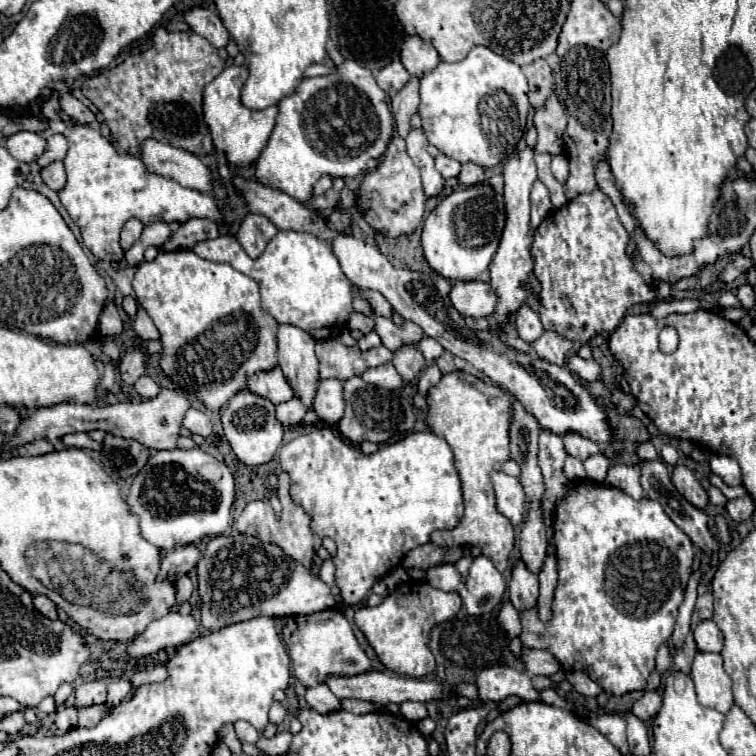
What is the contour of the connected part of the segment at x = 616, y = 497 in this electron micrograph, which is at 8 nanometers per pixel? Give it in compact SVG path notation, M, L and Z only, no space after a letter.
M575 479L569 485L569 491L563 495L563 499L557 503L555 507L555 517L553 517L553 537L551 537L551 545L555 549L555 557L557 557L557 571L559 571L559 581L555 587L555 595L553 595L553 603L551 603L551 619L549 621L539 621L537 619L537 611L533 609L525 609L519 613L523 631L519 635L523 649L545 649L549 651L559 665L563 667L563 671L583 671L587 673L597 685L603 687L605 693L611 695L625 695L631 691L639 691L645 687L649 673L655 669L655 655L657 649L661 647L661 643L671 635L675 619L677 619L677 609L683 603L683 593L687 587L687 581L693 573L693 543L691 539L667 517L667 513L663 511L661 503L649 497L643 497L639 501L635 501L633 497L629 497L627 493L623 493L621 489L613 487L613 485L605 485L605 483L595 483L589 479Z

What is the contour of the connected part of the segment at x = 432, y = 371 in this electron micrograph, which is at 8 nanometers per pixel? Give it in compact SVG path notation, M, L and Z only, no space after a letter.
M437 365L425 367L423 373L419 375L419 393L427 395L427 389L431 389L431 385L437 385L439 379L441 379L441 371Z

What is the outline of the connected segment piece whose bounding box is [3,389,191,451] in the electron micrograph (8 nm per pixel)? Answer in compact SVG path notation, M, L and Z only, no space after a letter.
M161 389L157 397L153 399L143 399L139 403L131 403L131 401L123 401L123 403L115 403L115 405L107 405L107 407L99 407L99 405L77 405L77 403L61 403L61 405L53 405L53 407L43 407L33 411L23 425L19 425L19 429L15 431L13 439L9 443L3 445L5 451L9 451L11 447L19 447L23 443L31 443L35 439L59 439L67 433L77 433L77 431L93 431L93 429L101 429L105 433L111 435L119 435L123 439L135 439L141 445L149 447L149 449L175 449L177 447L177 439L179 439L179 429L181 429L181 419L183 413L189 409L189 401L185 395L181 395L179 391L173 389Z

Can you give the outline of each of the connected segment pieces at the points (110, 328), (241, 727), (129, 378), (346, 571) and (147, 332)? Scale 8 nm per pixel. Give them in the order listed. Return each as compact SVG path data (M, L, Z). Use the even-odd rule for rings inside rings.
M109 301L99 319L99 333L103 337L113 337L113 335L119 335L121 331L123 331L123 321L119 317L119 311L115 309L115 303Z
M235 721L235 731L237 731L237 737L243 743L253 743L255 745L259 741L259 731L247 721Z
M133 349L129 353L123 355L123 359L119 361L119 373L125 385L133 385L143 373L145 373L145 351L141 349Z
M329 427L313 429L285 443L279 451L279 463L291 479L293 503L301 505L311 517L313 533L331 537L337 545L337 585L347 605L357 605L367 599L373 583L395 569L413 547L429 543L431 533L437 529L453 529L463 517L463 493L451 447L431 431L409 433L393 445L363 455Z
M139 307L139 309L137 309L133 329L135 329L135 333L137 333L141 339L157 339L157 337L159 337L159 331L155 329L153 321L149 319L149 315L145 313L145 309L143 309L143 307Z

